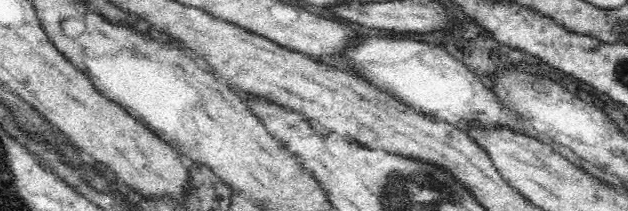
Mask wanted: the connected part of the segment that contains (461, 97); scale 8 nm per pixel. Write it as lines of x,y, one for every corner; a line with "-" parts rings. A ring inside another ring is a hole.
367,36
363,37
362,41
359,41
350,52
347,52
346,58
350,58
350,62
354,62
358,74
365,75
363,79
369,84
406,102
415,110
433,114
439,120
445,120
462,128
471,119
478,119
478,122
486,123
486,126
509,126
513,130
524,131
521,118
515,116
515,113
503,109
503,105
499,105
499,101
496,100
495,93
491,93
491,89
487,89
481,79
461,63
461,59
453,58
451,54
447,54
441,48
433,48
431,44
415,42
415,40
391,40
391,38

